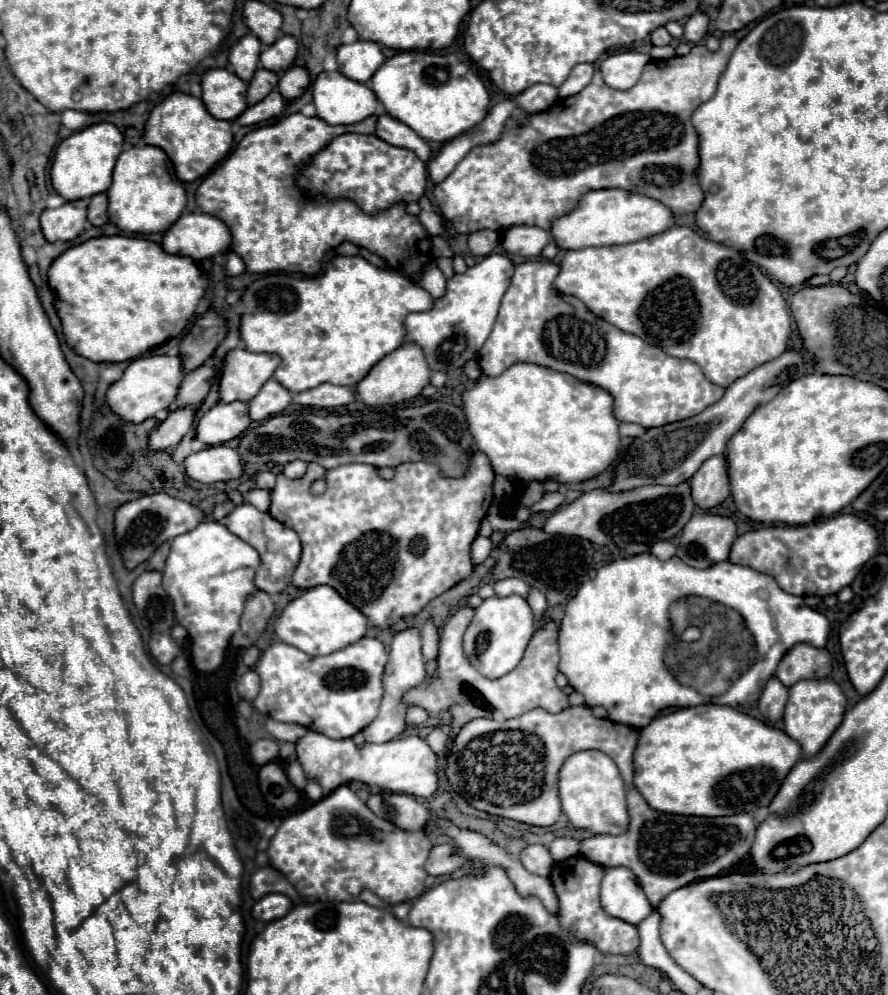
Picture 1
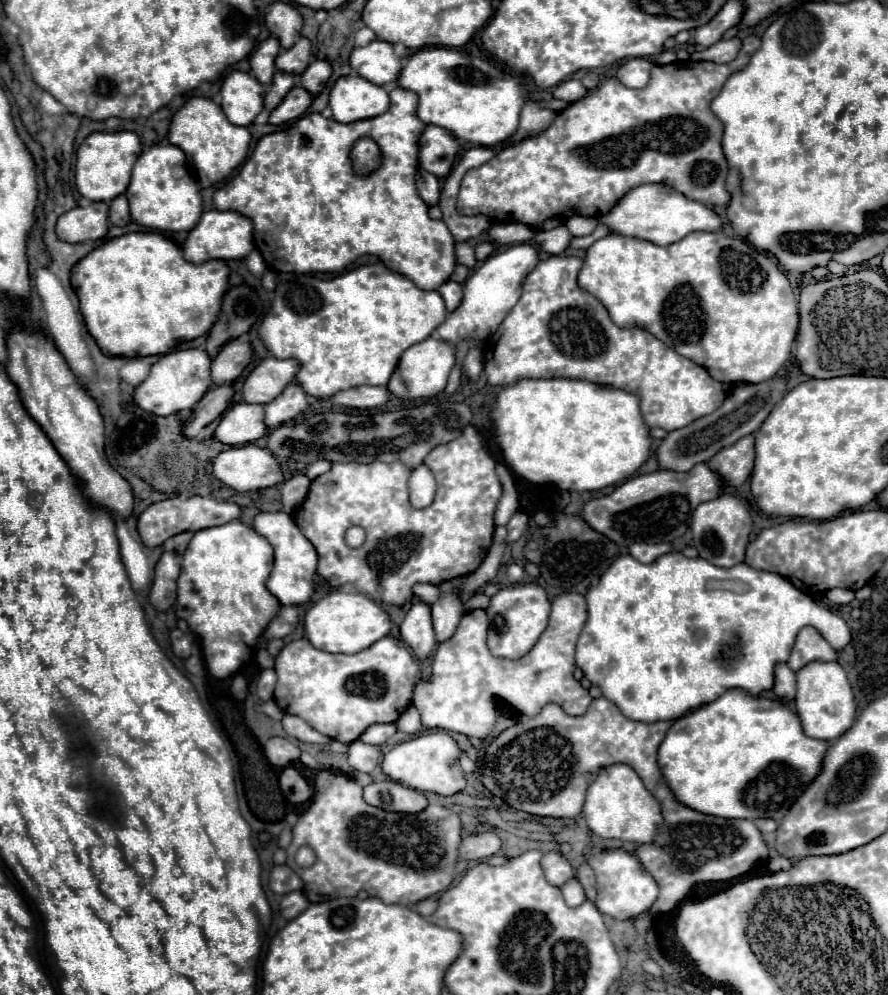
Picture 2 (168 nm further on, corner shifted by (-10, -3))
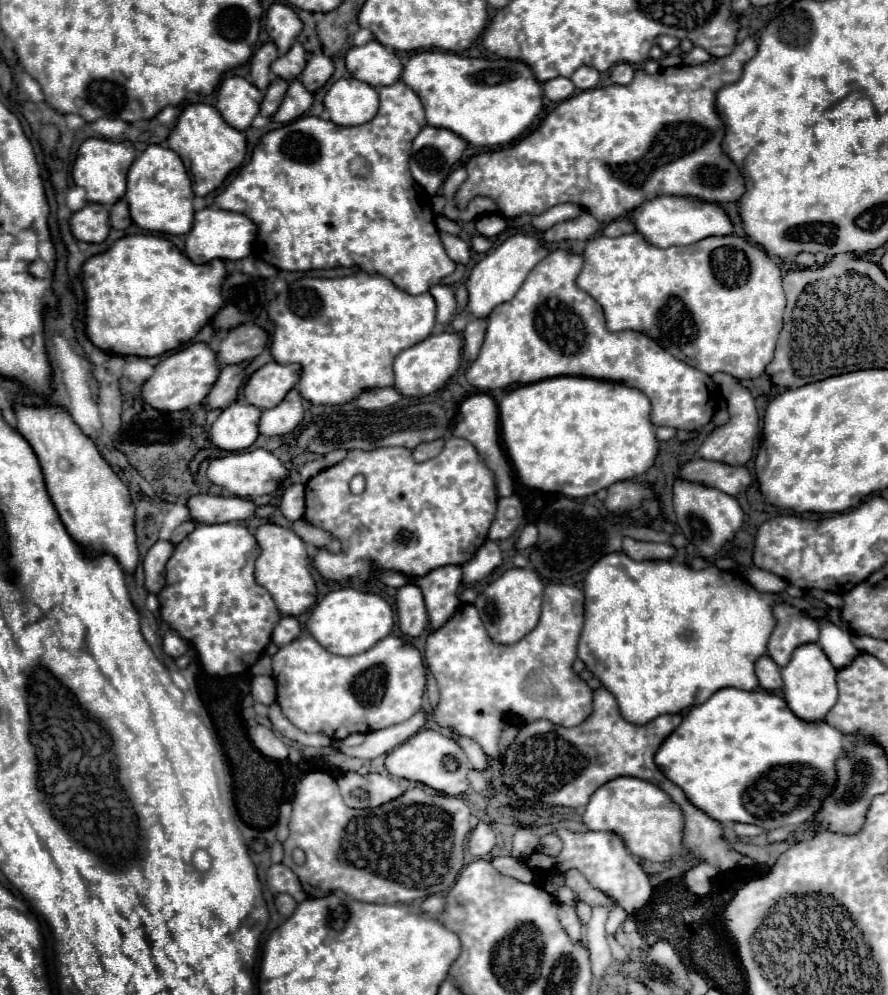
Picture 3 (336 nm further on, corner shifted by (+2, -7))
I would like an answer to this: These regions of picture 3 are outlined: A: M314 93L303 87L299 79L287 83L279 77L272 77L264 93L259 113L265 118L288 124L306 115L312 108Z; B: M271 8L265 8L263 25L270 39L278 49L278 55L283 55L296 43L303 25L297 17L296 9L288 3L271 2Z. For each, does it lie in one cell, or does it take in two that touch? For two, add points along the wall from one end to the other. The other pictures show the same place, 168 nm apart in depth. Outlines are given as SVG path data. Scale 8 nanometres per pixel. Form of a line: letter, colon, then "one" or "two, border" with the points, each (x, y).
A: two, border (289, 83), (285, 95), (271, 118)
B: one

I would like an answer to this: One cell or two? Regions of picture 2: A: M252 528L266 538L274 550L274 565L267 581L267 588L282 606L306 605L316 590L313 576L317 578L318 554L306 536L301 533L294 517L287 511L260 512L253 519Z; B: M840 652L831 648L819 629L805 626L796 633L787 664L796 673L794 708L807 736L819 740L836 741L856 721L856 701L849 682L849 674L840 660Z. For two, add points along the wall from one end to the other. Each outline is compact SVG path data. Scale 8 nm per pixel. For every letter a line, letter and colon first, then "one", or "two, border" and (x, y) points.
A: one
B: two, border (839, 660), (813, 659), (795, 672)

